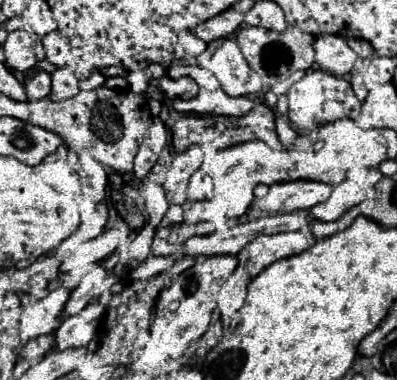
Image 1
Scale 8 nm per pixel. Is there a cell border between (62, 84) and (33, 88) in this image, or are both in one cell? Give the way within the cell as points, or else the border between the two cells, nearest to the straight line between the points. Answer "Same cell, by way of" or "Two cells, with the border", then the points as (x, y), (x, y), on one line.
Two cells, with the border (50, 97), (52, 82), (51, 76)

